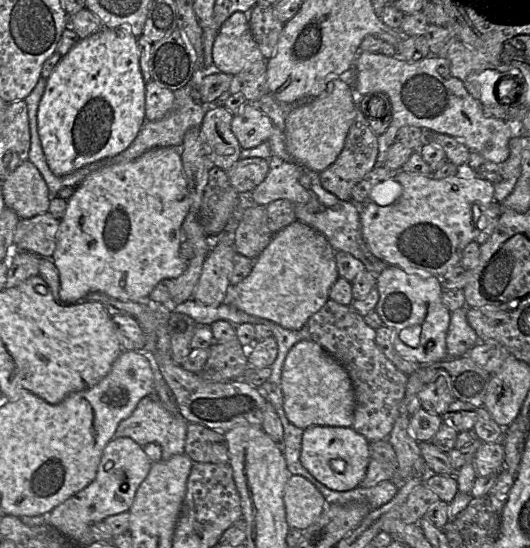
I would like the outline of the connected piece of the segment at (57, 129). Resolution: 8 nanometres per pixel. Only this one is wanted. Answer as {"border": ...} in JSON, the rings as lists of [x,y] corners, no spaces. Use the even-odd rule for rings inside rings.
{"border":[[[103,27],[80,39],[47,78],[38,107],[38,134],[52,173],[65,176],[126,150],[147,121],[145,92],[137,38],[129,29]]]}

